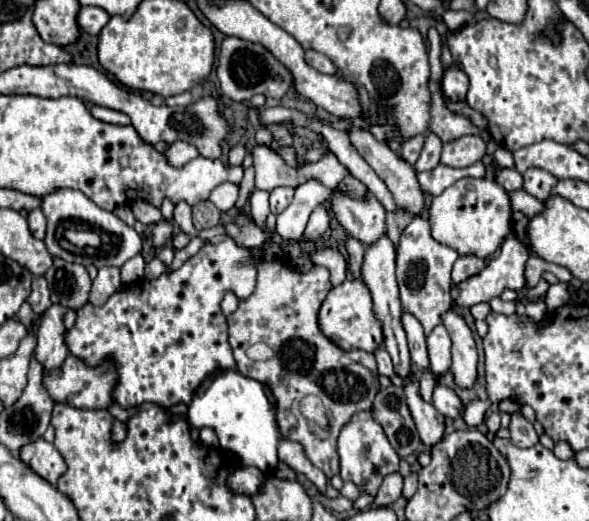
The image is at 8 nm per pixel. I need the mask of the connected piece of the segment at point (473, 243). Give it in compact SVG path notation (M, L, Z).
M464 177L444 189L432 199L428 207L428 223L432 229L432 239L452 247L460 255L476 255L480 259L492 255L512 229L512 211L508 205L508 193L494 177Z

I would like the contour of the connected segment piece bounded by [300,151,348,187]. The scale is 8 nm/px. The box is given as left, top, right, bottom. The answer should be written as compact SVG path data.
M328 151L318 163L310 163L306 167L300 167L300 175L304 179L316 177L326 187L336 187L336 181L340 181L340 177L344 177L344 173L348 173L346 167L340 165L340 161L336 159L336 155L332 151Z

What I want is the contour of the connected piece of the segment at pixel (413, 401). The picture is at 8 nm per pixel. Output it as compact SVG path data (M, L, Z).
M408 381L404 385L404 393L406 393L406 401L412 411L416 429L420 433L420 439L424 441L424 445L434 445L436 441L440 441L440 437L444 437L444 415L440 415L432 403L420 397L418 383Z

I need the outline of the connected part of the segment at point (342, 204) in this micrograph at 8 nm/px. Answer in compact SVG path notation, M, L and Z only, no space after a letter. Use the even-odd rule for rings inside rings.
M368 195L368 201L332 197L332 211L338 223L362 243L372 245L386 233L386 209L374 195Z

